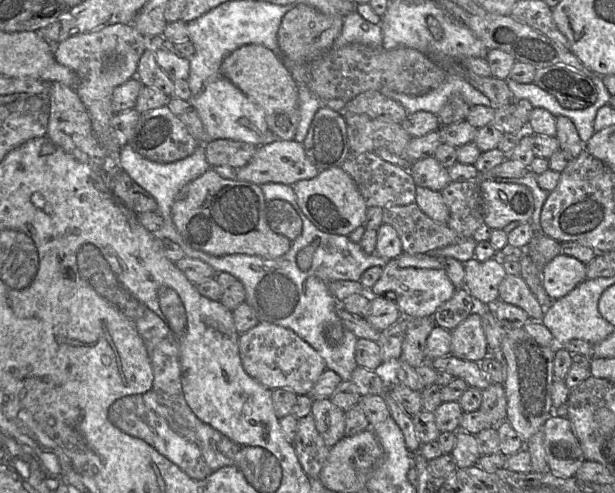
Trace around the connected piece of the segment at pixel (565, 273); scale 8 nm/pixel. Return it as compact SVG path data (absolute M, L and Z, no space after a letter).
M560 253L542 269L542 284L552 300L557 300L587 279L587 265Z

